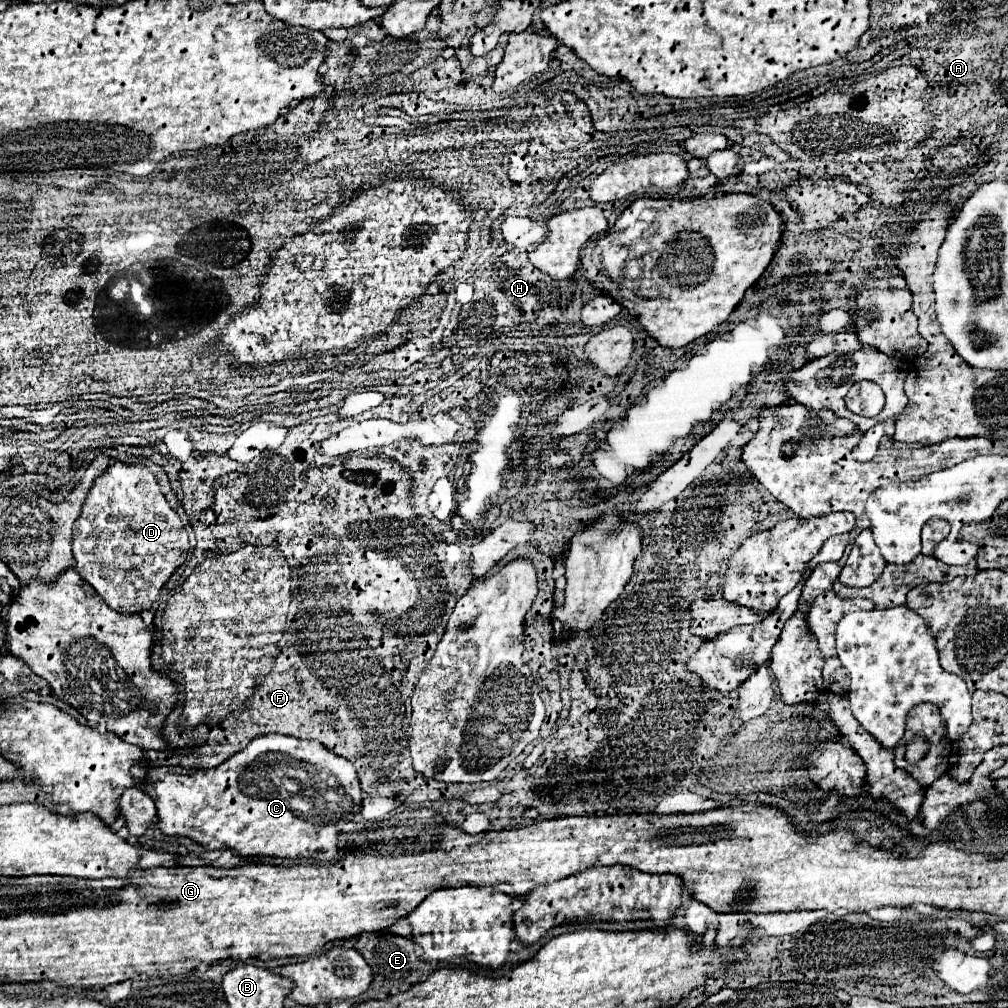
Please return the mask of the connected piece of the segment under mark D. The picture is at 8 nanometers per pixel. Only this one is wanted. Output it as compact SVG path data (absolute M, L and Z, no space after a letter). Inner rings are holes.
M114 459L102 475L98 475L84 499L80 517L74 523L72 549L76 571L90 583L96 593L118 613L140 613L150 609L162 585L186 561L188 533L180 515L168 505L156 475L146 463L122 463Z

